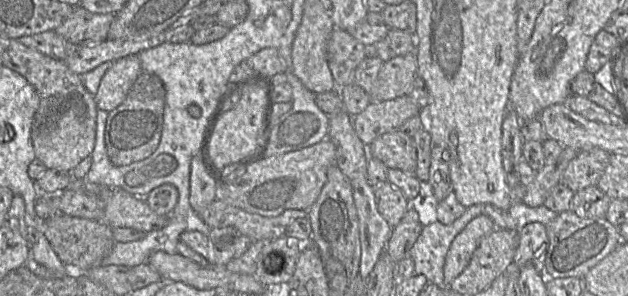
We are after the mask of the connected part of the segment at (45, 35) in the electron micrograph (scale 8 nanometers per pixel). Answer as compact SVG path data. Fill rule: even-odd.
M54 30L22 36L17 40L27 47L60 61L67 60L79 48L78 45L69 42Z

